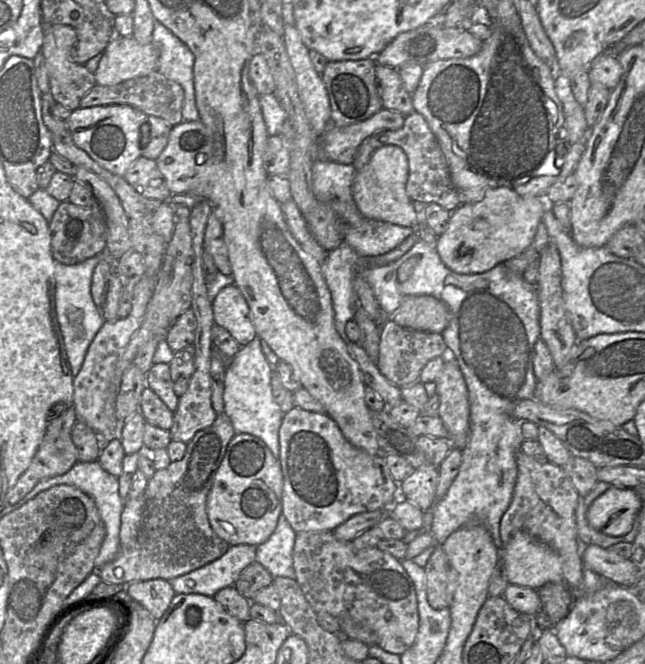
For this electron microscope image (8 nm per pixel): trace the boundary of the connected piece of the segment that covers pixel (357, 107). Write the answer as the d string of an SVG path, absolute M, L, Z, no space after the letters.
M374 57L362 60L328 61L322 80L328 92L331 107L331 125L347 126L362 122L383 108L375 87Z

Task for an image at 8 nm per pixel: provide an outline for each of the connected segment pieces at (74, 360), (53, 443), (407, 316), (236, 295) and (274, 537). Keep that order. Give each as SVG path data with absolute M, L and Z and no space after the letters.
M105 251L73 265L65 265L55 261L56 314L63 336L66 355L71 366L72 377L79 373L91 342L105 322L91 295L92 274L98 262L103 258L108 258Z
M71 434L57 438L45 435L27 470L7 493L7 501L16 504L41 480L68 472L78 462L78 451Z
M407 295L391 319L407 329L442 333L449 325L451 316L446 304L433 296Z
M234 284L219 291L212 309L214 323L225 328L241 347L257 336L246 299Z
M281 514L268 540L256 547L255 561L260 563L273 577L295 579L293 567L295 537L296 532Z

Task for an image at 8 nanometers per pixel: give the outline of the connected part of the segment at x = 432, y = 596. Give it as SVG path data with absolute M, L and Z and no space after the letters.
M436 544L424 567L426 574L427 600L434 609L449 608L455 592L455 573L450 569L449 560L441 544Z

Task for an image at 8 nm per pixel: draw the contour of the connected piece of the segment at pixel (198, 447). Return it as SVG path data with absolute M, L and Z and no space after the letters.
M225 413L217 414L213 424L198 431L187 443L181 460L156 470L145 489L146 505L134 546L123 547L116 557L97 572L109 584L124 584L151 579L170 580L187 574L218 558L230 545L212 530L206 508L207 495L217 469L235 435Z

